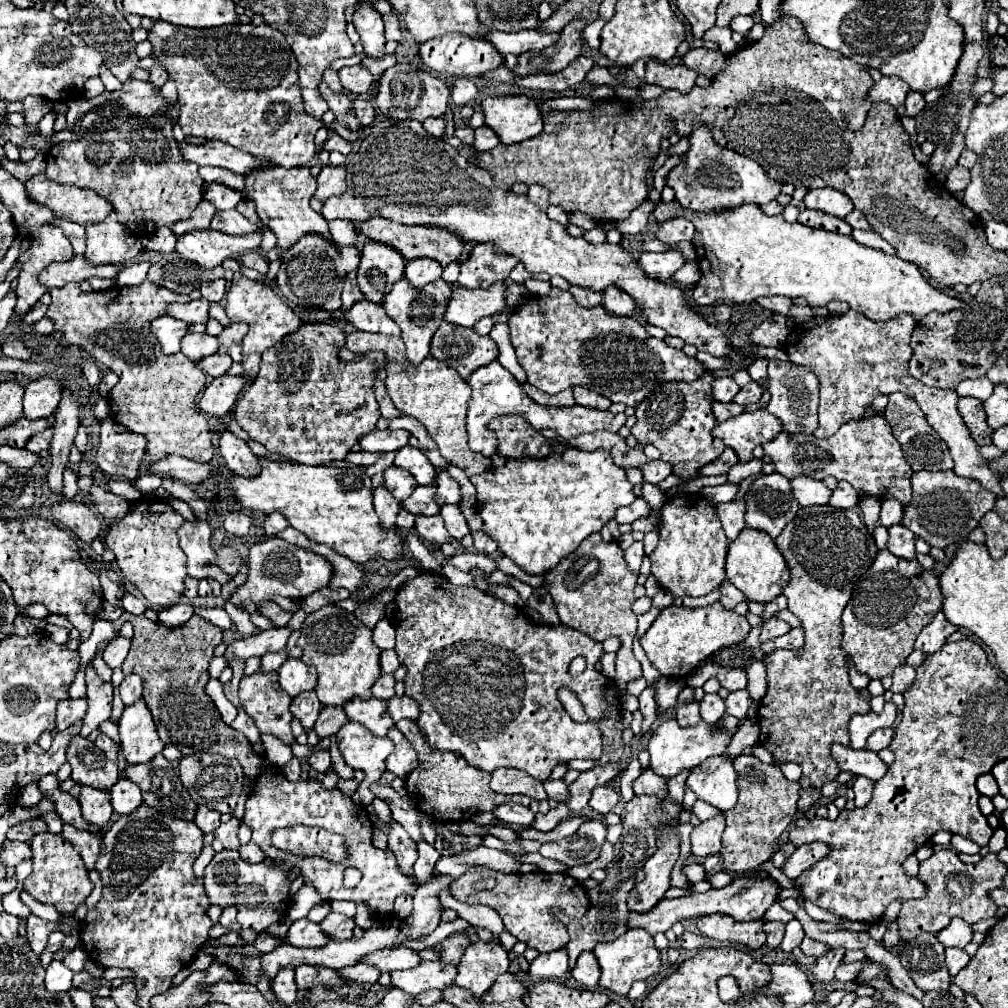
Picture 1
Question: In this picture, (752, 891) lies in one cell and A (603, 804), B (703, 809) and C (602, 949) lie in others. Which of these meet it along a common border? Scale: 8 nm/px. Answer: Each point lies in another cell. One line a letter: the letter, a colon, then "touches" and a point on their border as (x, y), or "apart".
A: apart
B: apart
C: touches (642, 928)

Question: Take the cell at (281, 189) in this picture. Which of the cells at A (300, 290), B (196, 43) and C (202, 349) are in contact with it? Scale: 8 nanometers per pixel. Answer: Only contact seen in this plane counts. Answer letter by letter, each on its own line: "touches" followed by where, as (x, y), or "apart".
A: touches (309, 232)
B: touches (287, 167)
C: apart

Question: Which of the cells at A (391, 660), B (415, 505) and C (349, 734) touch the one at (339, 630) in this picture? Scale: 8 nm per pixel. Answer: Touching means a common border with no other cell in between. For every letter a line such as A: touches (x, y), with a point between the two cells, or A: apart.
A: touches (379, 663)
B: apart
C: apart

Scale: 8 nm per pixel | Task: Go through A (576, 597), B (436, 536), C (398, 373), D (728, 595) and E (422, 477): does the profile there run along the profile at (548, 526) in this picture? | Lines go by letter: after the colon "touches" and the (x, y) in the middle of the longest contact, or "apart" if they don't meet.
A: touches (571, 552)
B: apart
C: touches (480, 473)
D: apart
E: apart

